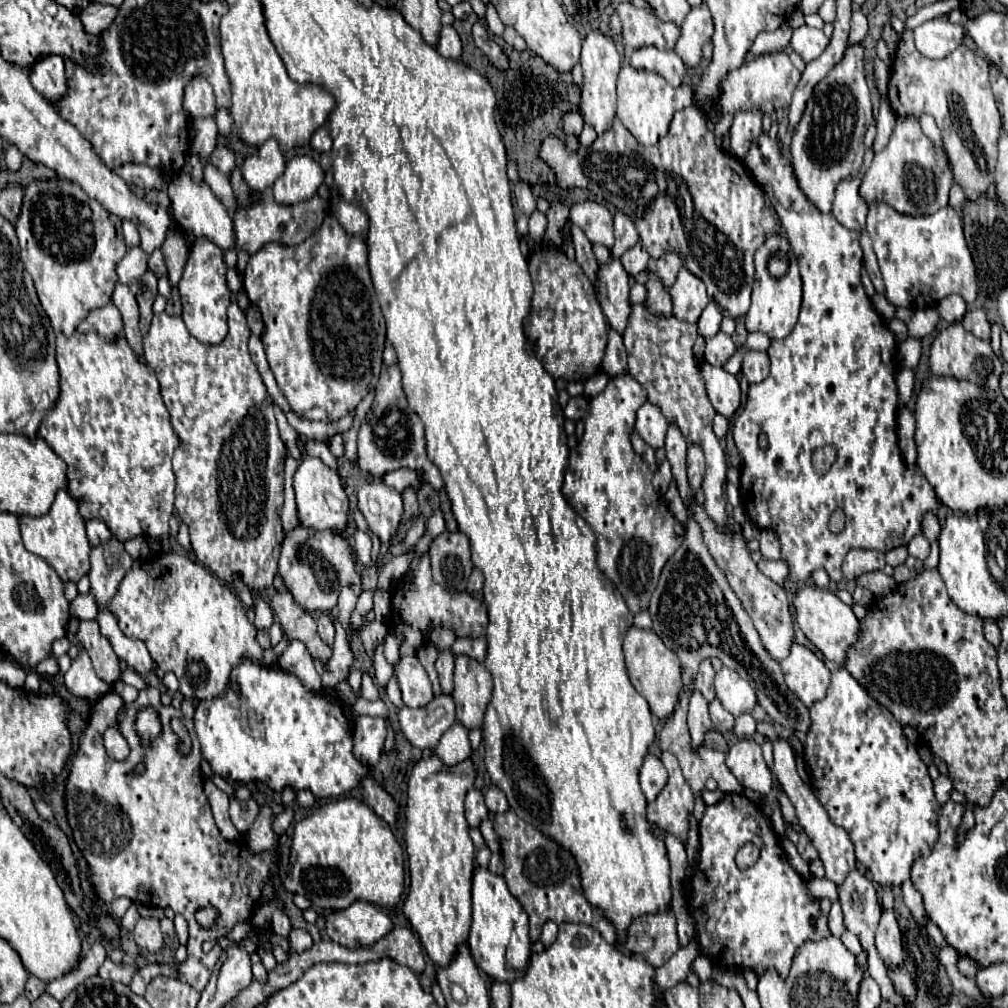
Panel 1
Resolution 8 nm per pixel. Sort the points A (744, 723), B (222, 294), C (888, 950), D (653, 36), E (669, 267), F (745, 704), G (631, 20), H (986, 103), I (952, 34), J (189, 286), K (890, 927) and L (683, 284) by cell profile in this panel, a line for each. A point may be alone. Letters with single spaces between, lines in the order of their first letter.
A
B J
C K
D G
E
F
H
I
L

